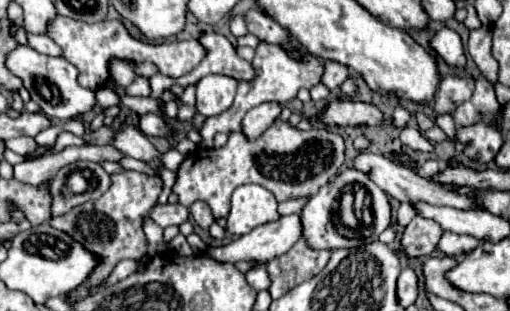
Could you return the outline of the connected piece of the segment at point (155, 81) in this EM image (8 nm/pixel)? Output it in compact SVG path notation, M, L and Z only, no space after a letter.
M154 74L154 76L150 76L148 78L150 80L150 88L152 88L152 92L150 92L150 98L160 98L172 84L174 84L174 78L168 78L168 76L158 76L158 74Z

